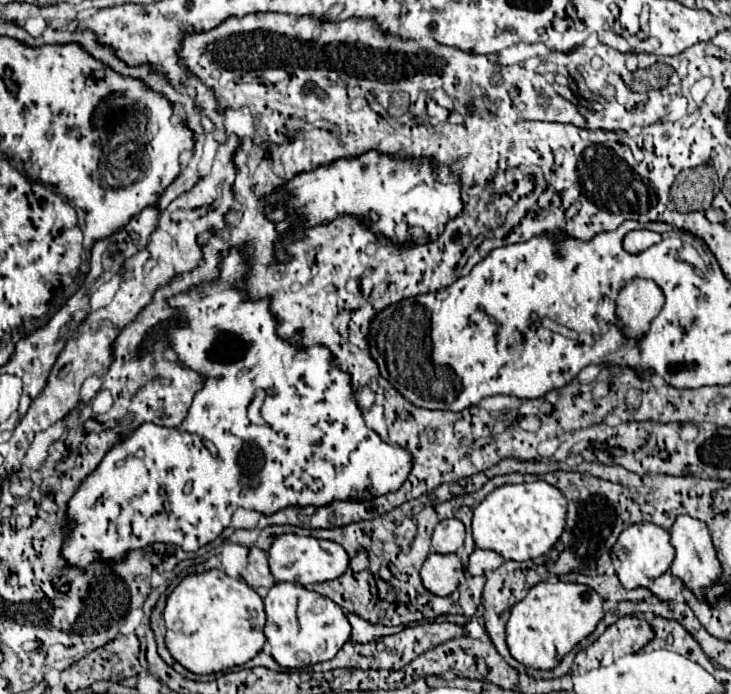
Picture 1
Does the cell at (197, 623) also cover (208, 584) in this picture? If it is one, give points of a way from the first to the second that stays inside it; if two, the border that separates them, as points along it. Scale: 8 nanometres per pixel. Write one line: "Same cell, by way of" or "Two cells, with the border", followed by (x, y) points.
Same cell, by way of (203, 604)

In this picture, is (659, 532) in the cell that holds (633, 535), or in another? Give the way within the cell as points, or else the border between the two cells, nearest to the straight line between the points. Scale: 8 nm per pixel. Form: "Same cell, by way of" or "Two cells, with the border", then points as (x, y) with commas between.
Same cell, by way of (645, 537)

